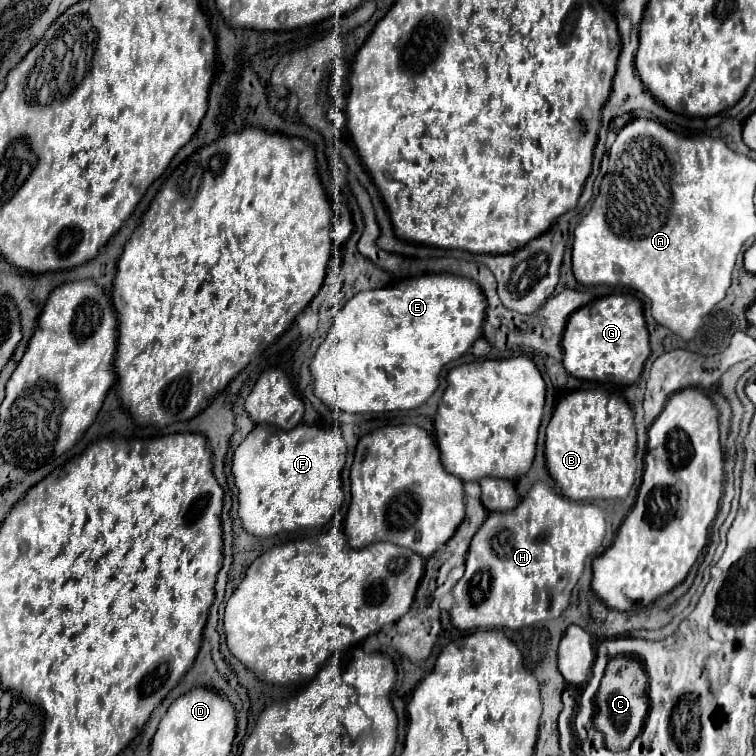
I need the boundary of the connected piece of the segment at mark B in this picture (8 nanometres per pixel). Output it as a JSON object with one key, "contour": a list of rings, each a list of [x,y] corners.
{"contour":[[[601,389],[575,390],[563,396],[547,426],[545,462],[551,478],[571,500],[627,498],[635,482],[637,434],[633,410],[623,396]]]}

